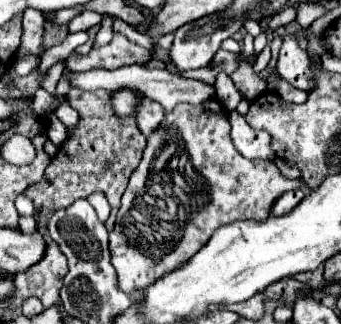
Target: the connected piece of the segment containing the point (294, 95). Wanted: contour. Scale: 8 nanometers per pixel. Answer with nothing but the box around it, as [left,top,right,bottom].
[268,70,308,104]

